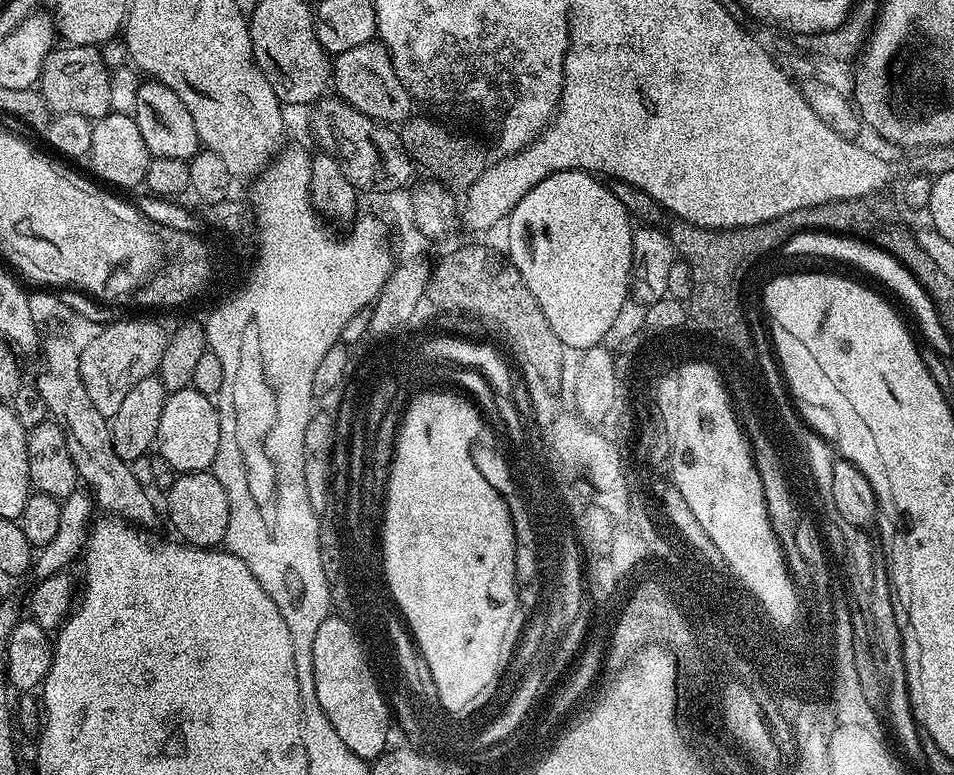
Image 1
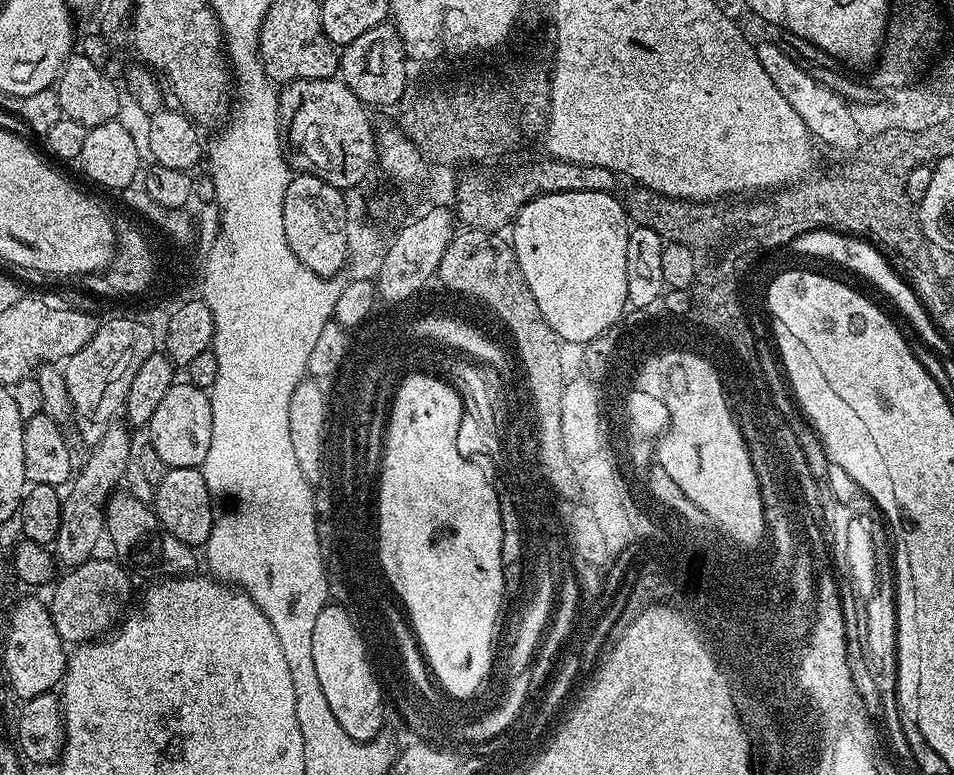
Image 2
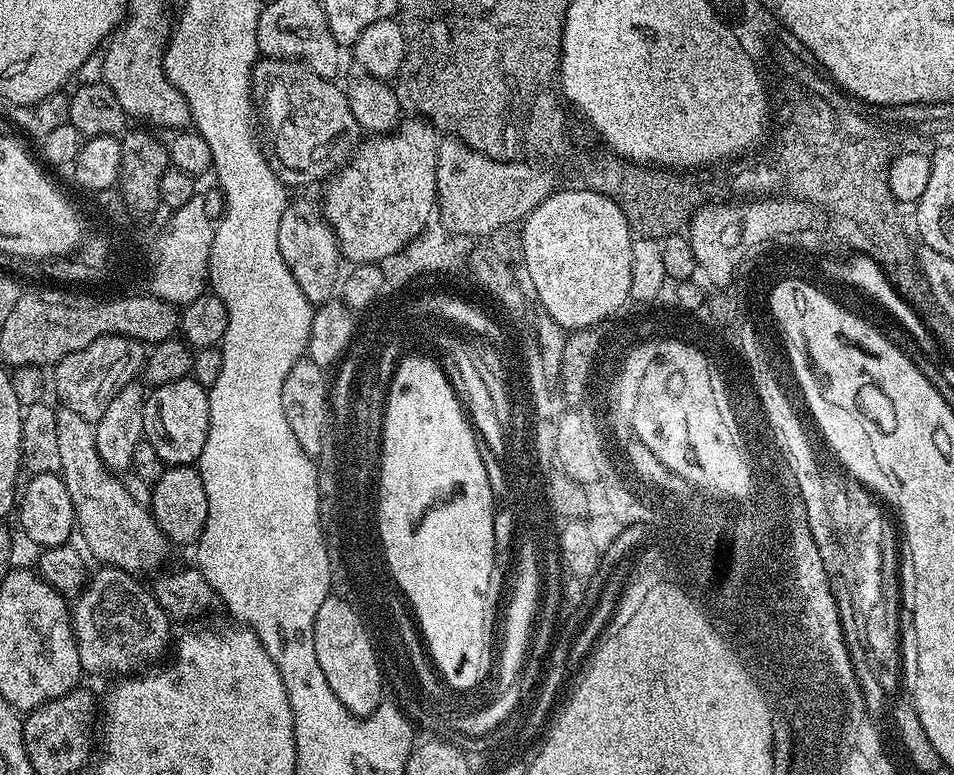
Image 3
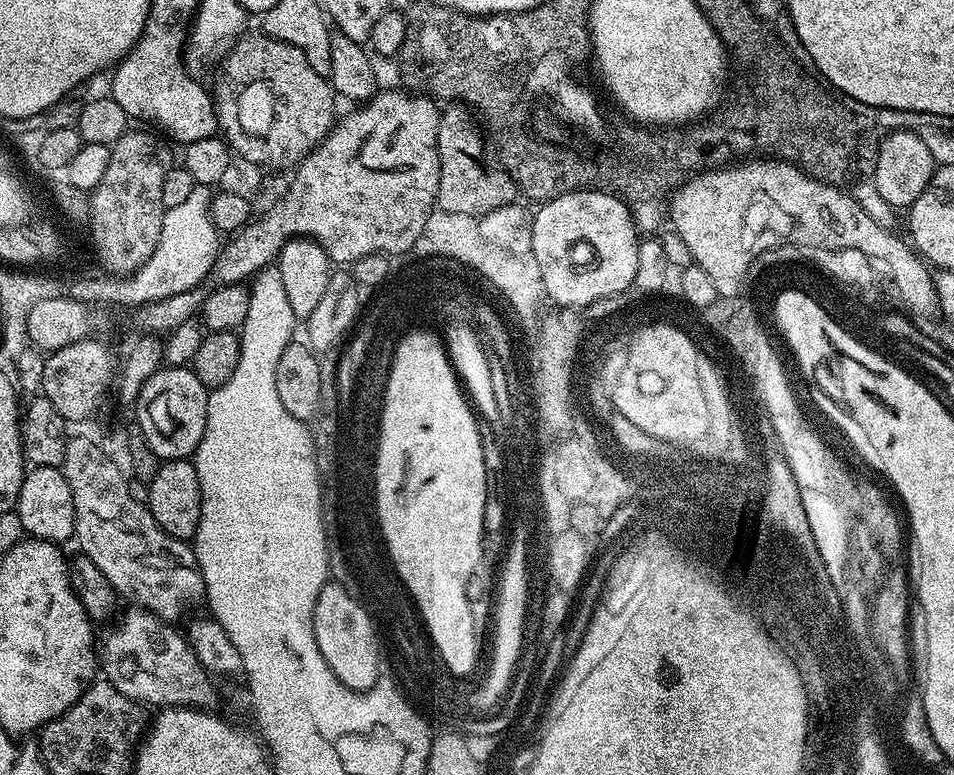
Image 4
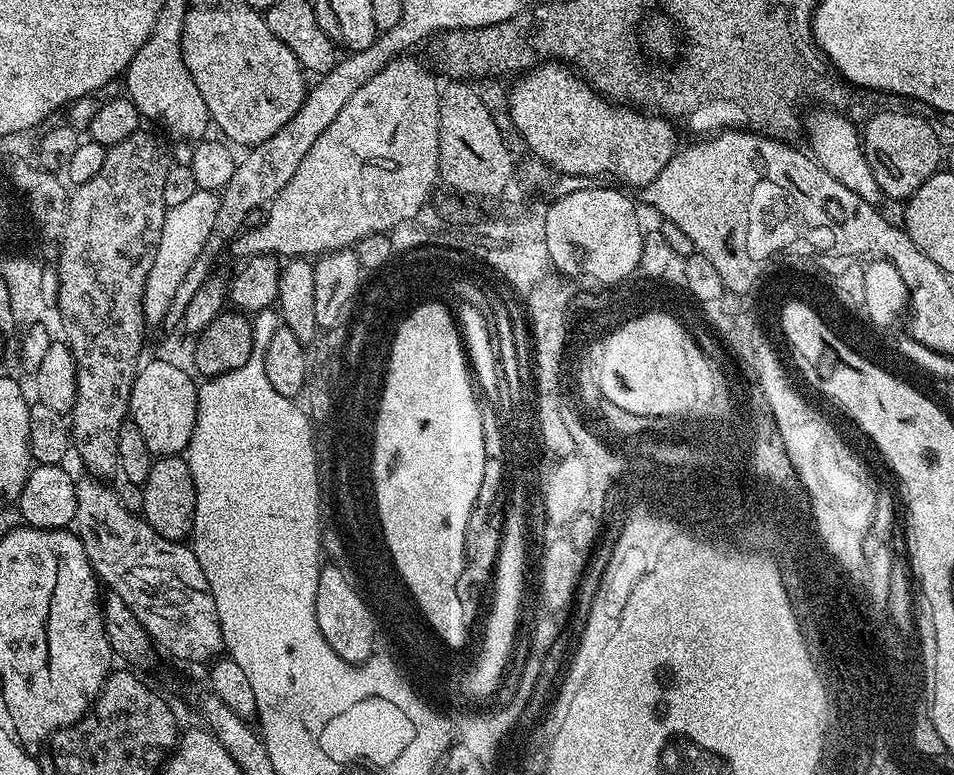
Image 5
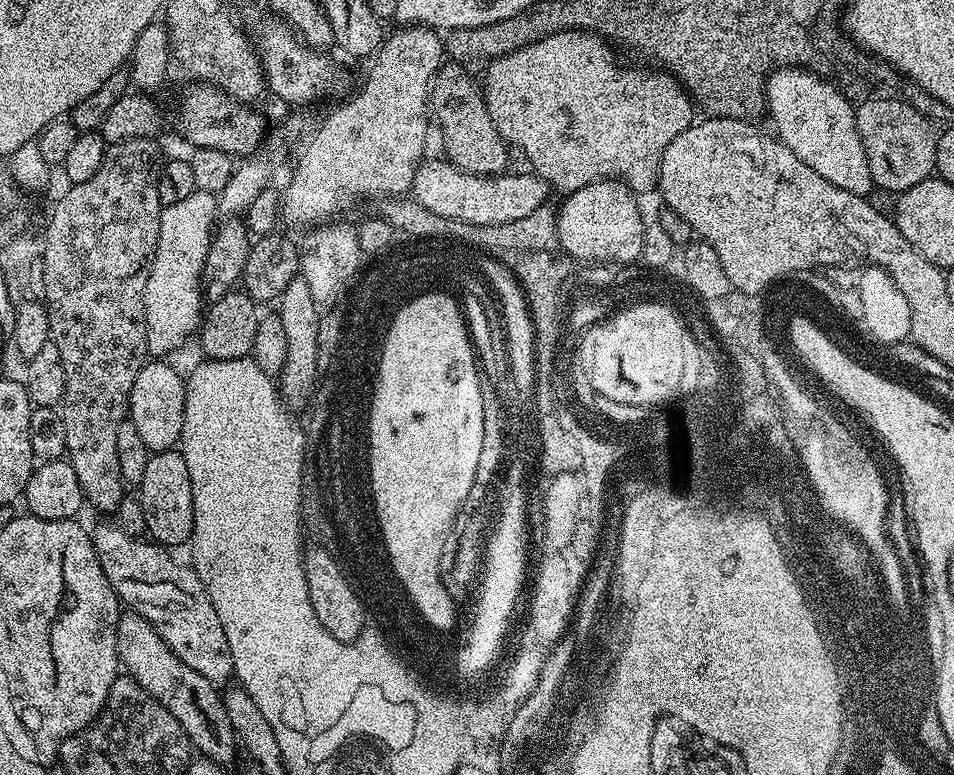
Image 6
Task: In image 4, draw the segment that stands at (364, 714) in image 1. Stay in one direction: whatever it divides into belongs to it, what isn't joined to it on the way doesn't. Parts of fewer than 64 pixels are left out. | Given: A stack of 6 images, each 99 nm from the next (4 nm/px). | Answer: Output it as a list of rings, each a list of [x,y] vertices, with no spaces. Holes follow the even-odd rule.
[[[343,583],[324,585],[314,602],[312,625],[318,650],[322,650],[322,658],[326,658],[326,666],[330,666],[332,673],[337,678],[344,677],[348,684],[369,686],[376,676],[376,644],[372,644],[372,628],[368,628],[364,612],[360,612],[353,593]]]

